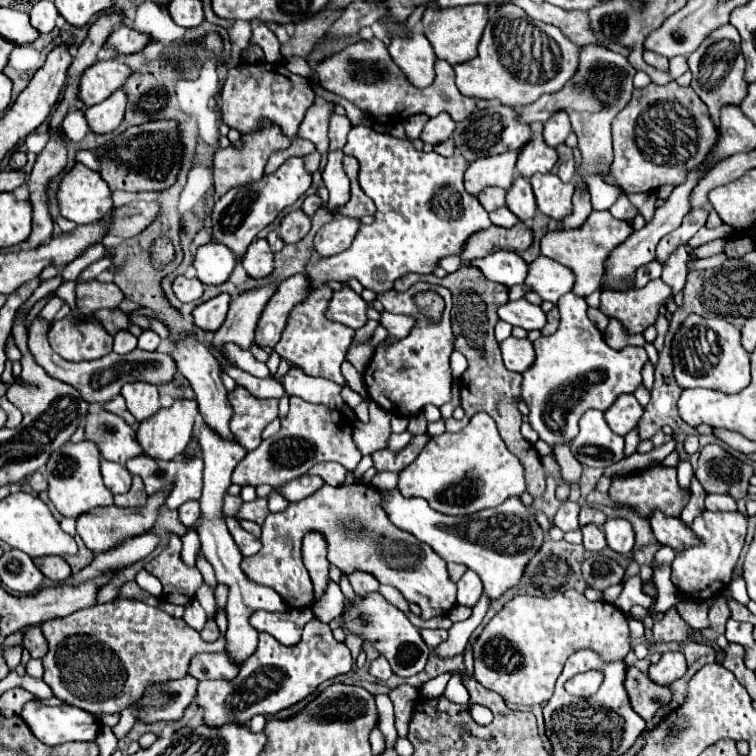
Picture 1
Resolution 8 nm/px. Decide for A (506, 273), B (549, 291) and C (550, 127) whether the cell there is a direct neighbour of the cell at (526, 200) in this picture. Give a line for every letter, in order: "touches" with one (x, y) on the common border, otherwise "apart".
A: apart
B: apart
C: apart

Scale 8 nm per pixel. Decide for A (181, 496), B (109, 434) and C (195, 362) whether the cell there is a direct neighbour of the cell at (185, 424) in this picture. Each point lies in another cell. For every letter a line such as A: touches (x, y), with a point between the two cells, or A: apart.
A: touches (161, 459)
B: touches (139, 442)
C: touches (197, 404)

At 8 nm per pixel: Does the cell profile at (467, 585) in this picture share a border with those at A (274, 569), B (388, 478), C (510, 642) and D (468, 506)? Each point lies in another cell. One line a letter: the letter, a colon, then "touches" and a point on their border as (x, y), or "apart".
A: touches (456, 594)
B: apart
C: apart
D: apart

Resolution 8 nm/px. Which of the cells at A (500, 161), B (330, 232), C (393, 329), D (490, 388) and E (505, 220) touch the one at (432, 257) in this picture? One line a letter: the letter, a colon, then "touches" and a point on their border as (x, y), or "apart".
A: touches (463, 183)
B: touches (340, 251)
C: apart
D: touches (410, 274)
E: touches (490, 219)

